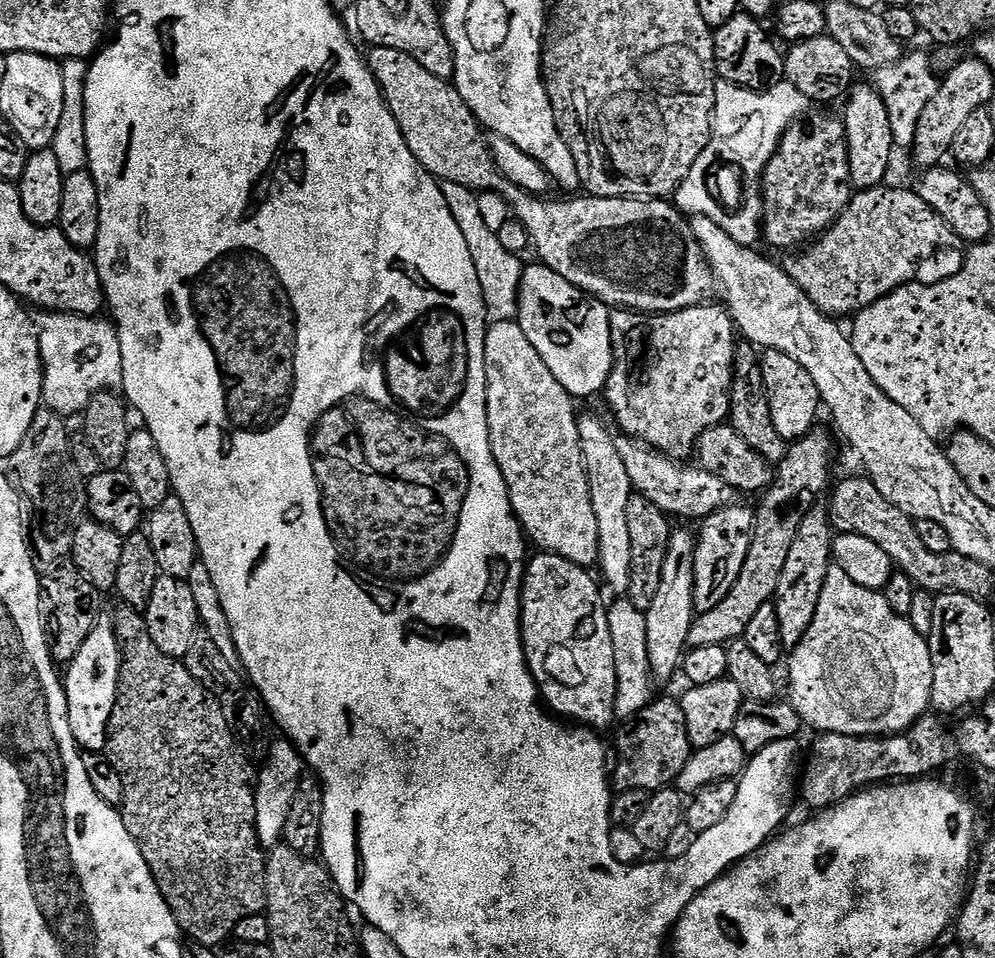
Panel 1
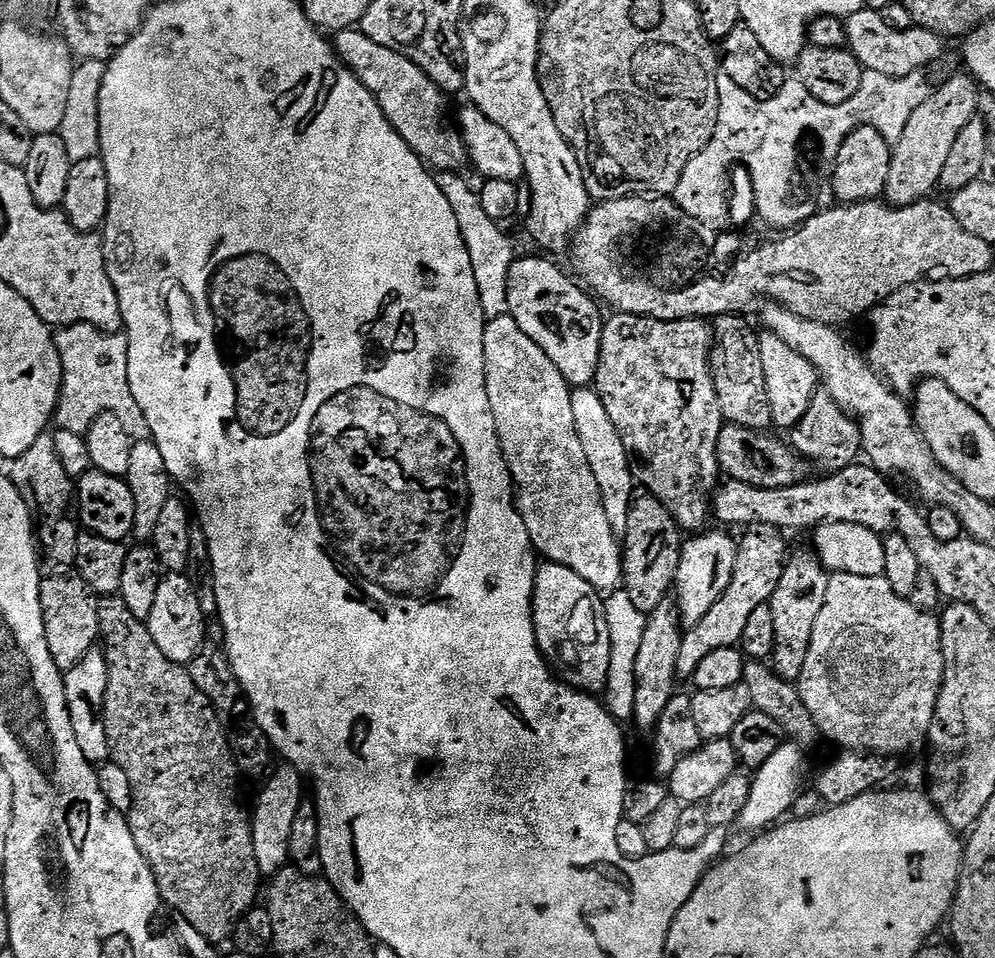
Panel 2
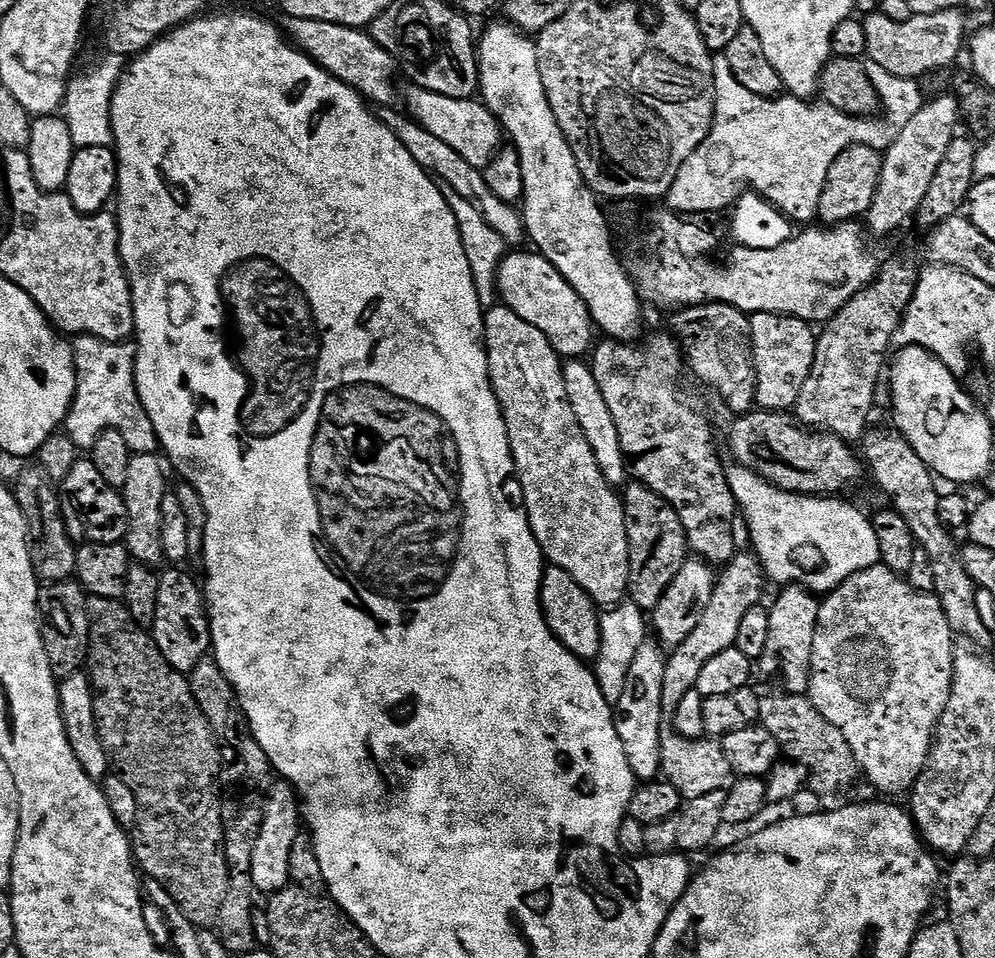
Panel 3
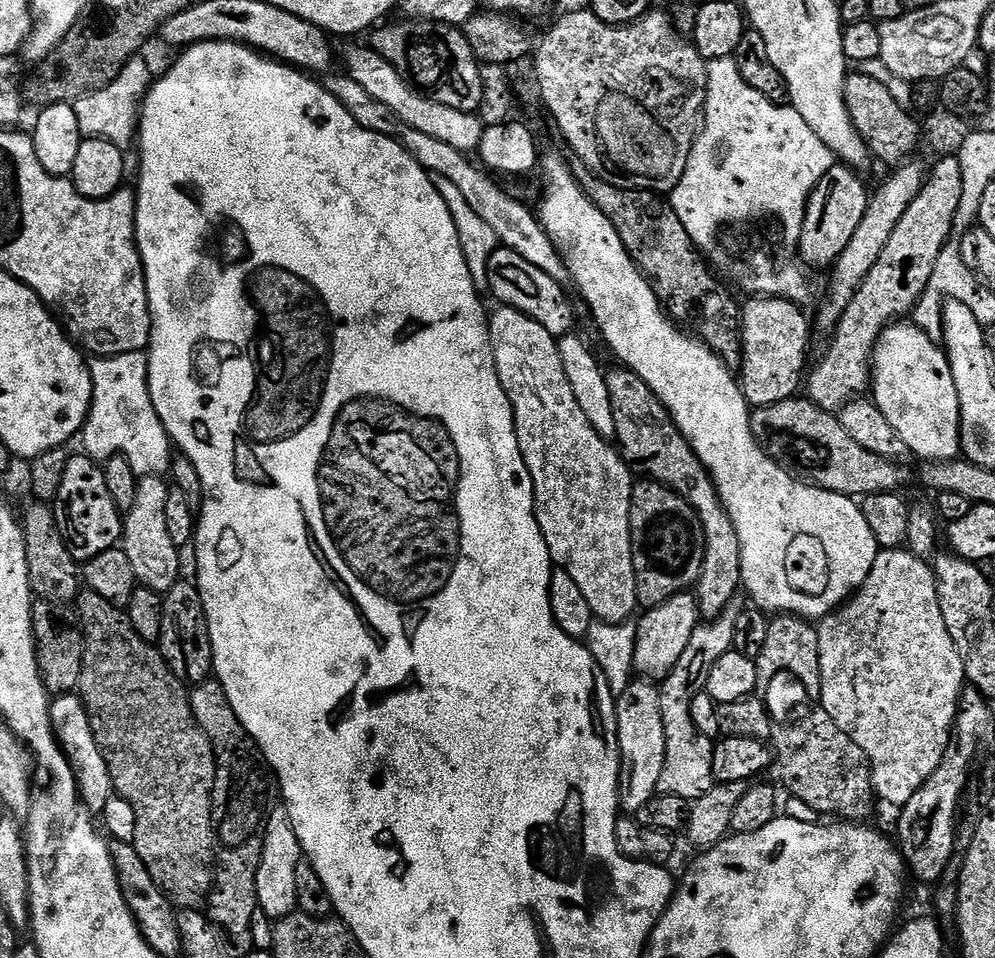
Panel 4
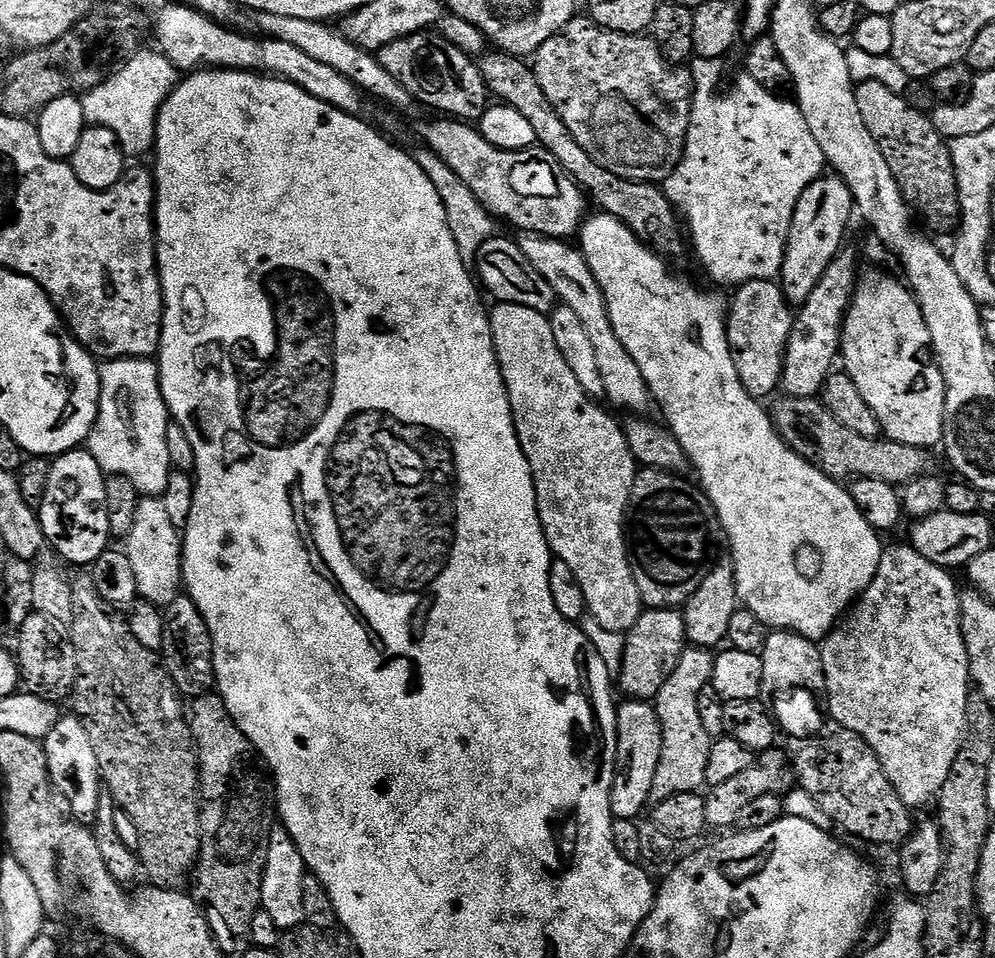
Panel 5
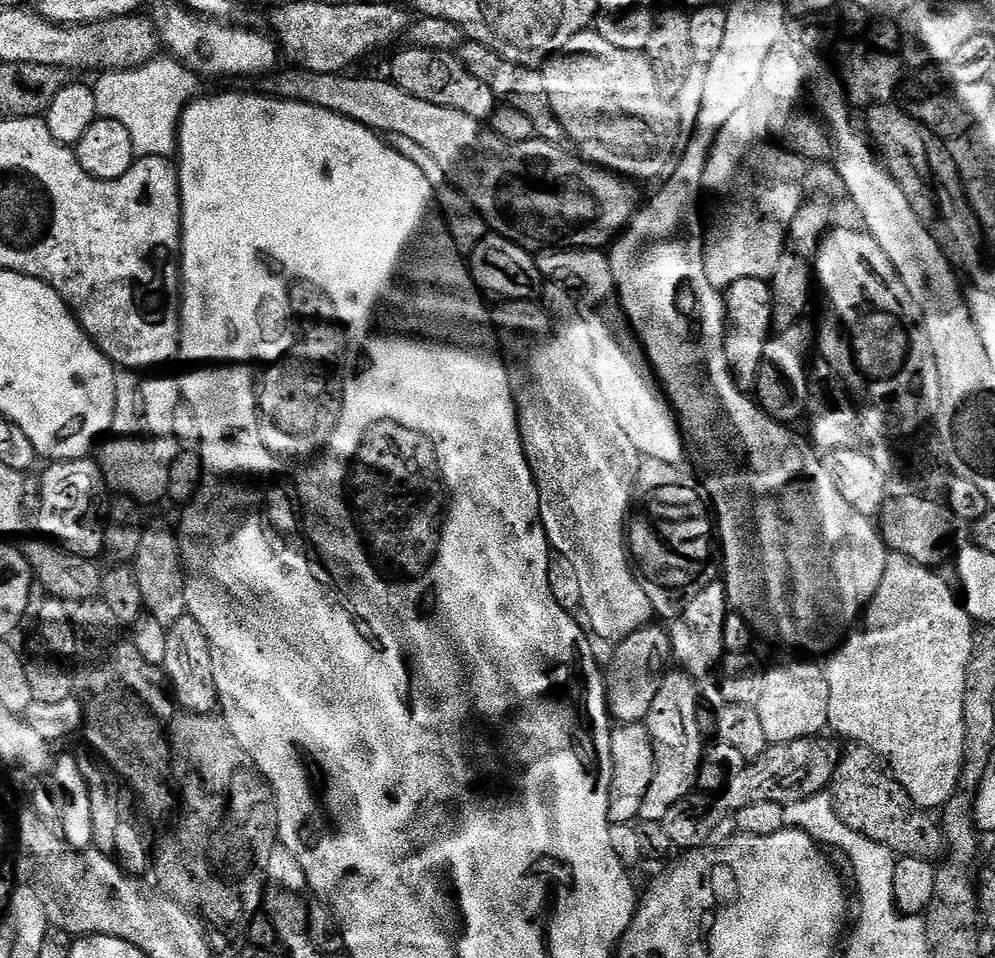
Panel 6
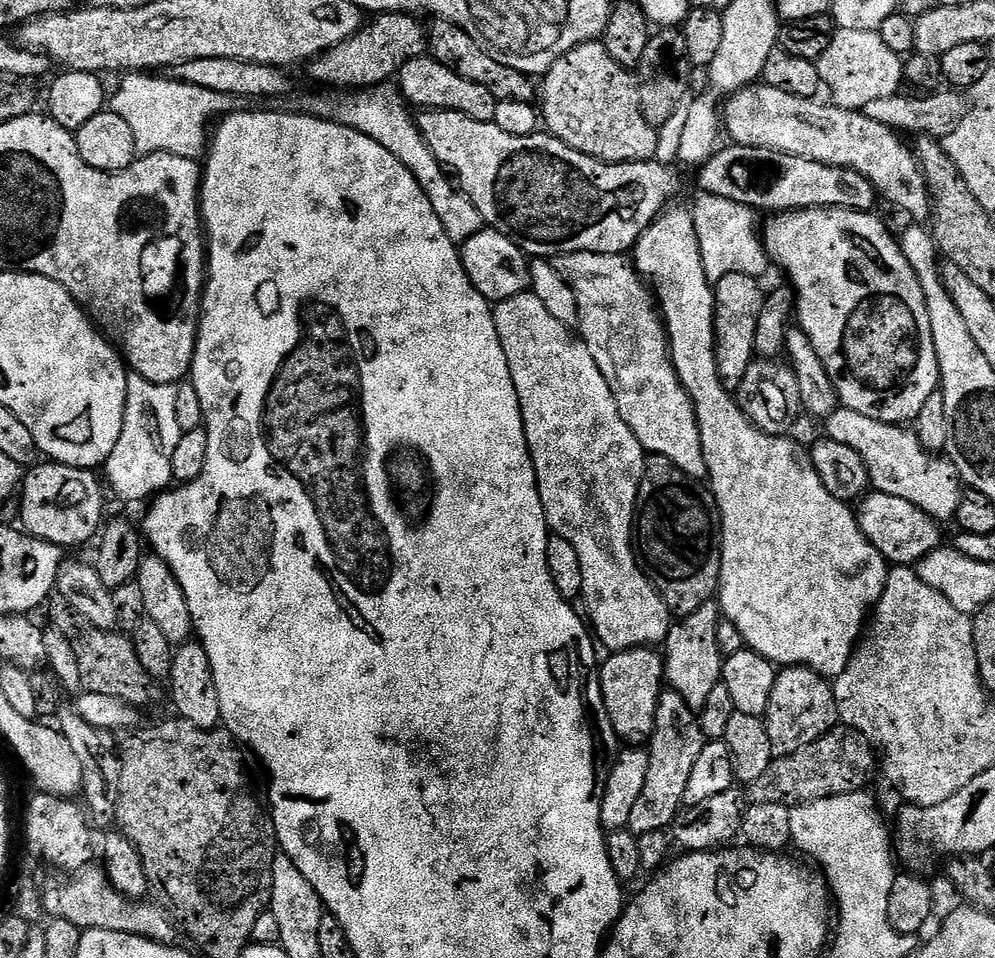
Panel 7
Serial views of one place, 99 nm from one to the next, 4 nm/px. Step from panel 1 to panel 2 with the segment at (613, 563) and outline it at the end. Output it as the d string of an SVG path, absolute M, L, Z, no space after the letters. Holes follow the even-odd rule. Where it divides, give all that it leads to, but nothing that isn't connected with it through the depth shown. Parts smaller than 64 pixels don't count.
M573 387L570 406L574 413L574 430L578 430L582 450L586 450L586 462L590 462L590 470L594 470L594 482L598 482L606 518L610 518L610 526L617 538L623 538L626 534L626 514L630 514L630 502L634 495L632 467L626 446L622 446L622 438L618 438L618 429L614 427L614 422L610 422L610 413L606 406L602 406L602 398L598 398L591 387Z

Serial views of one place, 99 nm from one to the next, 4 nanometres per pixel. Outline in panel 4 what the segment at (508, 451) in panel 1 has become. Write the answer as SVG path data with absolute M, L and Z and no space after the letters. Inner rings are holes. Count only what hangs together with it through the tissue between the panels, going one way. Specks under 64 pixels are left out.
M500 306L497 309L488 321L492 353L502 390L506 390L510 398L518 446L534 482L538 526L542 530L542 538L546 538L553 565L561 572L568 572L570 578L578 582L586 602L590 602L595 619L614 624L631 621L638 612L630 534L633 469L628 467L619 451L609 441L603 440L594 426L590 426L590 418L582 414L582 406L578 406L574 390L570 390L570 382L566 382L566 370L562 370L557 337L552 336L550 330L546 330L546 326L539 324L533 316L527 316L517 308Z

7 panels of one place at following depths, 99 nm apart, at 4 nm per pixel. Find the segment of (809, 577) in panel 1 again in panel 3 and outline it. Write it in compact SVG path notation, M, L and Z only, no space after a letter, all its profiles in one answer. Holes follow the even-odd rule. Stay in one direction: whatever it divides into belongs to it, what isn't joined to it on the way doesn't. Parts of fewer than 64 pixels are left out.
M784 586L779 589L776 601L768 608L770 634L766 641L766 650L758 661L758 668L770 676L778 672L787 672L787 691L792 694L804 694L808 691L808 679L812 673L812 655L814 654L814 634L818 626L820 600L806 588Z

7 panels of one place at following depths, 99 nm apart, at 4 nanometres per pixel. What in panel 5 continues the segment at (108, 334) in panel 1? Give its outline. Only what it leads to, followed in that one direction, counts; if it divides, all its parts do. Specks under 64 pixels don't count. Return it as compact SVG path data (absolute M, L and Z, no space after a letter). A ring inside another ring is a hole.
M125 358L104 360L100 370L100 409L96 425L86 441L86 451L98 462L100 469L108 476L130 478L141 497L163 497L166 482L174 471L170 462L170 450L166 447L166 430L170 423L168 407L160 389L160 366L155 359Z

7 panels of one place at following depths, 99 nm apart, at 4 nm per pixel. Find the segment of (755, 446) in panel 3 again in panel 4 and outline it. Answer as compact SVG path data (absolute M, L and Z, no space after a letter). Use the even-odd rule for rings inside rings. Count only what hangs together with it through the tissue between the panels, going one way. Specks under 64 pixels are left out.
M793 398L774 402L774 406L752 408L751 414L752 433L765 452L789 472L816 488L853 498L901 491L900 487L904 484L901 465L858 446L858 442L842 430L839 418L817 406L813 400Z

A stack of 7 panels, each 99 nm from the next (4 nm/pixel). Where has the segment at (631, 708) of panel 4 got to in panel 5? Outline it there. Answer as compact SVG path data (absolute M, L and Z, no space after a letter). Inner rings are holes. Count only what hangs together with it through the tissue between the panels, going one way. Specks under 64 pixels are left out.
M625 699L623 703L616 709L616 773L610 790L610 810L615 819L636 820L641 815L639 812L649 807L654 773L658 770L658 758L662 758L662 724L649 701Z

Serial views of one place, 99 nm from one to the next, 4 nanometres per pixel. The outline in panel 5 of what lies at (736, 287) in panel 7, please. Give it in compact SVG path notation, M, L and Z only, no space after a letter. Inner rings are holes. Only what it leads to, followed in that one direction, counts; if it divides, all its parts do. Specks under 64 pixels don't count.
M776 280L746 282L733 292L736 293L732 300L730 296L730 303L726 308L728 349L734 358L734 370L738 370L742 386L755 400L764 402L772 391L780 388L794 308L784 297L784 292Z

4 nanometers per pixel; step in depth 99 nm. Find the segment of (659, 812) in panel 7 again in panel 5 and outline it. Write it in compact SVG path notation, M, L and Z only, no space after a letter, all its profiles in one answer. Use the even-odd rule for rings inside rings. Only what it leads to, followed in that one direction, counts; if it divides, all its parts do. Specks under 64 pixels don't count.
M685 647L684 653L678 658L678 666L674 666L674 674L666 678L655 698L658 722L662 724L662 758L658 758L649 805L666 802L666 798L674 798L674 794L700 792L705 787L706 761L710 759L714 738L706 734L706 726L702 726L702 717L698 714L698 694L711 685L713 670L714 656L709 649Z

